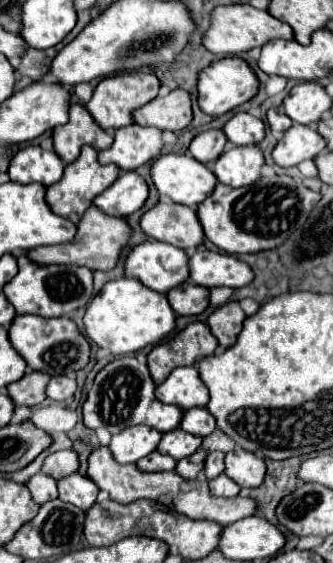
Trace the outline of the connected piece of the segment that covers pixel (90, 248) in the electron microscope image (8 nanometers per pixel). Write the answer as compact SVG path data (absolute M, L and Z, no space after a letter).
M88 207L84 217L78 223L78 231L76 237L70 243L62 243L62 245L46 245L46 247L38 247L38 249L30 249L26 255L28 259L32 259L38 265L52 265L52 263L74 263L74 265L82 265L88 267L90 271L102 269L102 271L110 271L116 267L118 257L122 247L128 243L130 239L130 227L124 219L116 219L116 217L106 217L102 211L98 211L98 207Z

